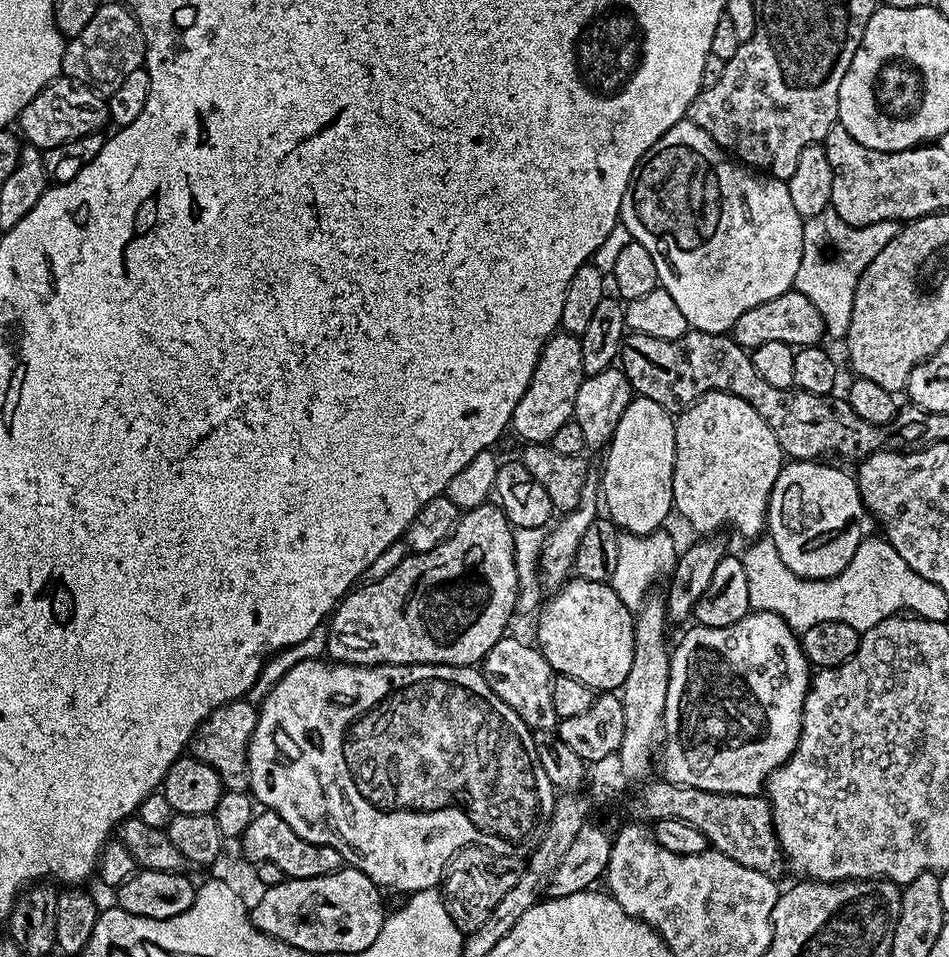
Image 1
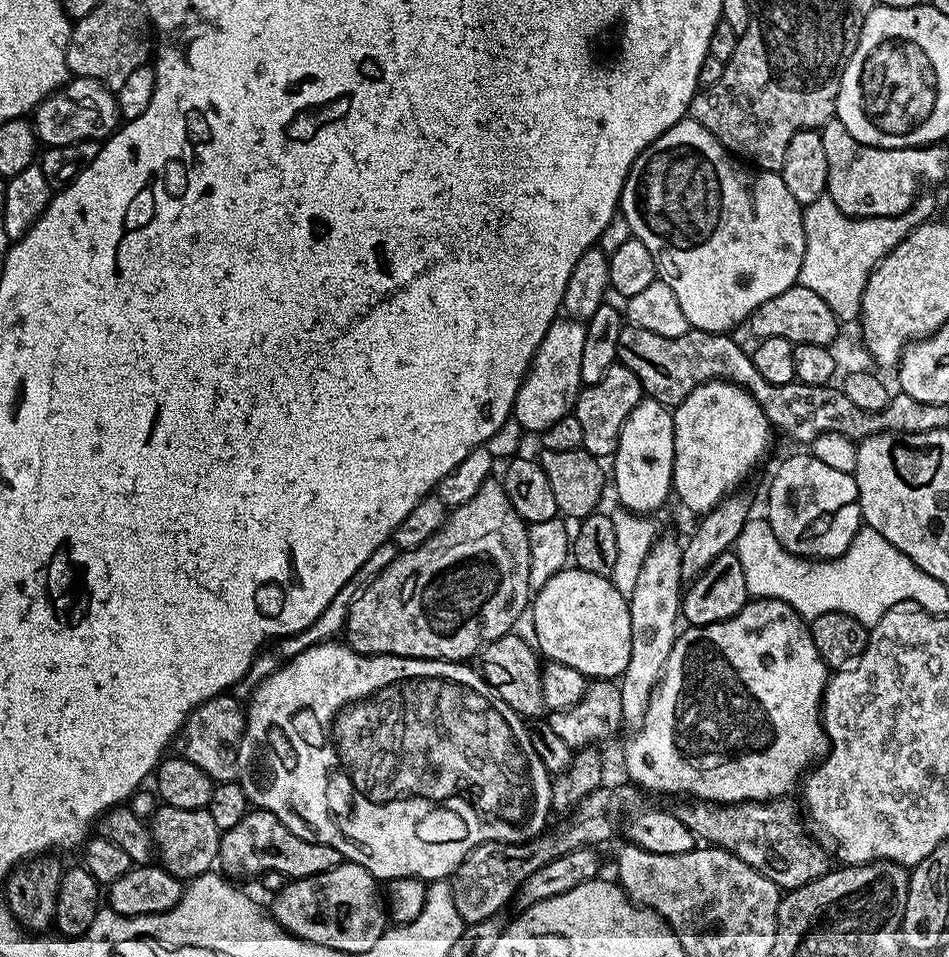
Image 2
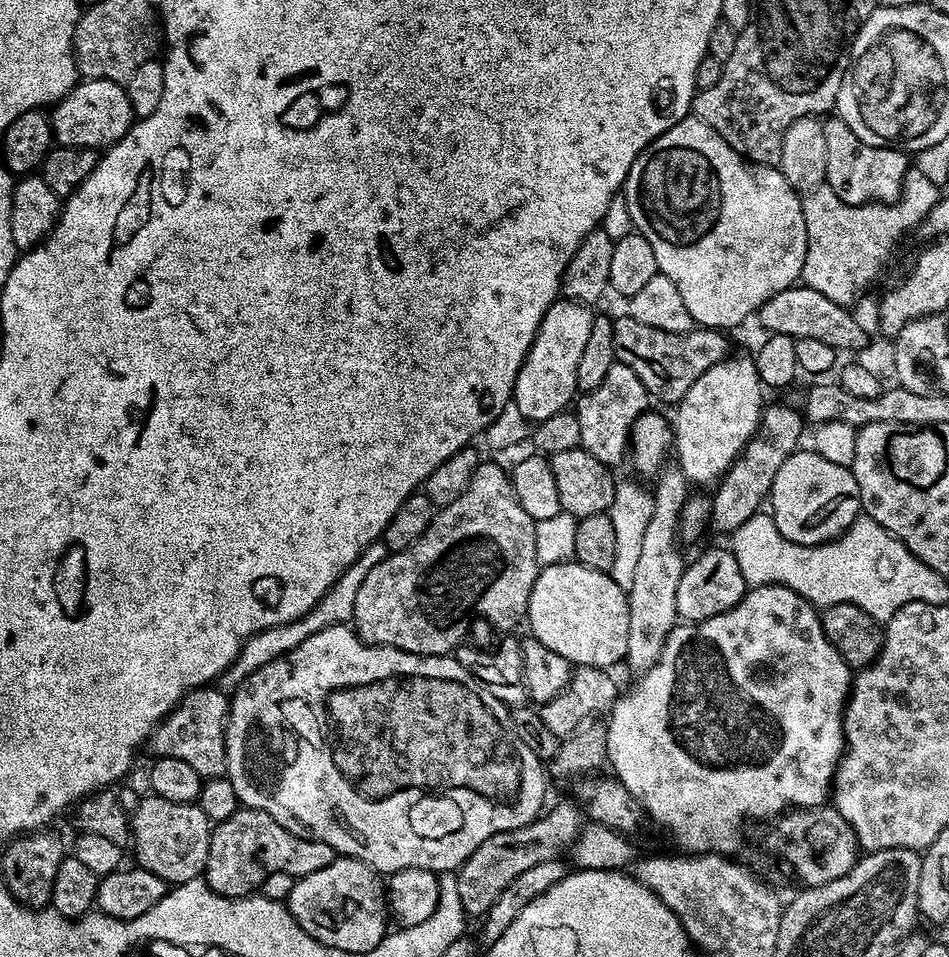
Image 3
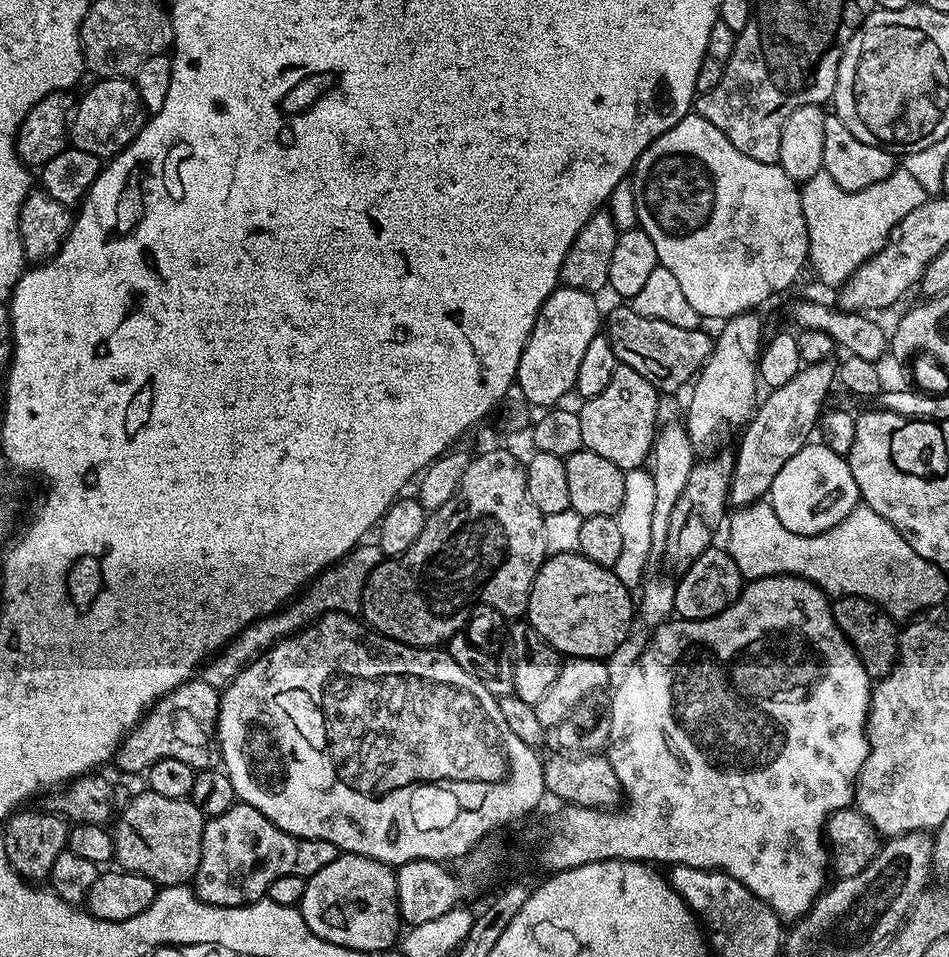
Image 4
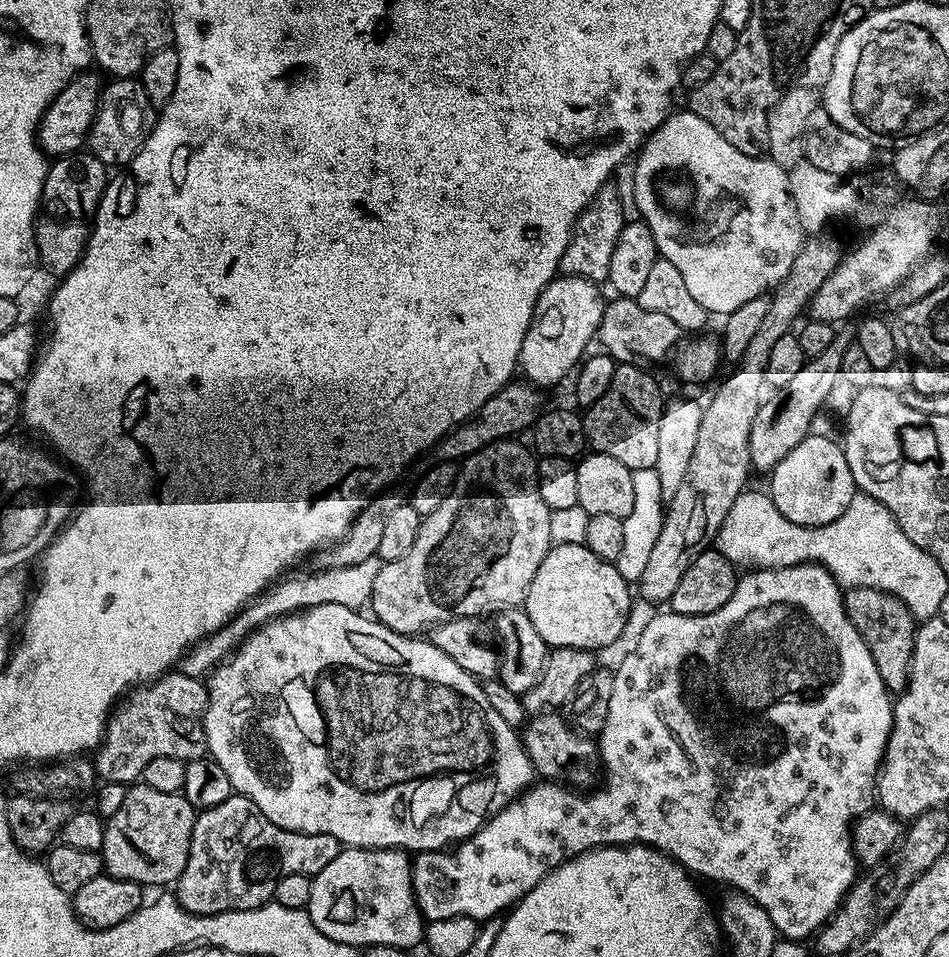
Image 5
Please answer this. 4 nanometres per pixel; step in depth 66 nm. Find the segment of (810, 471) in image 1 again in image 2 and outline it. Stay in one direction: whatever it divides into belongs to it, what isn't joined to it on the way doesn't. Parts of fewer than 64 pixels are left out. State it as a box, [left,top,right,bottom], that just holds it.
[768,456,862,560]

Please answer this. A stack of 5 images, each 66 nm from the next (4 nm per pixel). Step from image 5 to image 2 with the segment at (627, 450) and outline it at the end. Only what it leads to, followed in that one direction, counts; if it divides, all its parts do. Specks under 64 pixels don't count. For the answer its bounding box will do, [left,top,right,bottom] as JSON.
[574,362,645,458]

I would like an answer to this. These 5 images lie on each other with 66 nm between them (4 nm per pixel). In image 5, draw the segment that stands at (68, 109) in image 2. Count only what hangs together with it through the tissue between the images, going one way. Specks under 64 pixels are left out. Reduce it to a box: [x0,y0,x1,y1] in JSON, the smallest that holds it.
[86,78,158,166]

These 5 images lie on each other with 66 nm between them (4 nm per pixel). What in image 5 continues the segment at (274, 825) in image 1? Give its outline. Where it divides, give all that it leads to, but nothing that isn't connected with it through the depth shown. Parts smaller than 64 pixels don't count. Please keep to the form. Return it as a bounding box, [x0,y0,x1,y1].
[174,794,342,916]

